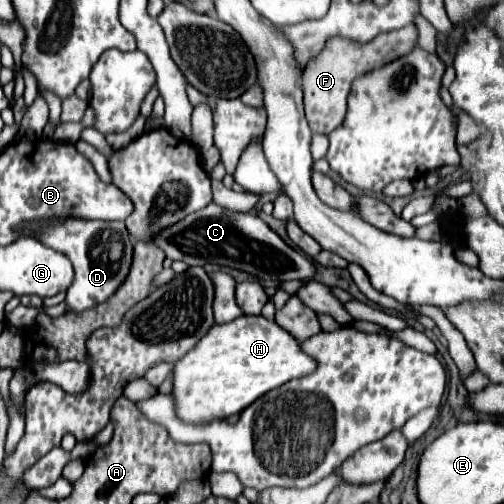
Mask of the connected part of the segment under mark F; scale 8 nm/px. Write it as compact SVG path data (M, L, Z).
M409 24L401 30L385 32L367 44L353 44L353 42L341 40L341 38L329 40L325 50L317 58L311 60L311 64L307 66L307 70L303 74L305 112L307 112L309 128L319 134L329 134L335 128L339 128L345 120L347 96L349 96L353 80L409 54L417 46L417 38L419 38L417 28L413 24Z

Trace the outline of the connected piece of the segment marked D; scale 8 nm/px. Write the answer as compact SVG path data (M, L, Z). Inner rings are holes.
M67 220L65 224L49 224L39 238L43 244L61 250L75 268L75 280L67 290L67 312L81 314L103 304L127 280L133 262L133 244L123 222L103 220Z

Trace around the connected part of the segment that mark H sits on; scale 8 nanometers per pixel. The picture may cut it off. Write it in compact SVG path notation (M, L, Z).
M239 316L233 322L227 324L215 324L197 344L191 352L187 352L185 358L181 358L175 364L173 370L173 396L177 400L177 414L185 422L211 422L215 418L229 418L231 414L243 412L249 404L253 404L259 396L267 394L273 388L283 386L285 382L293 378L303 378L311 372L315 372L317 362L313 356L305 354L301 344L285 332L275 322L263 318L263 316Z

